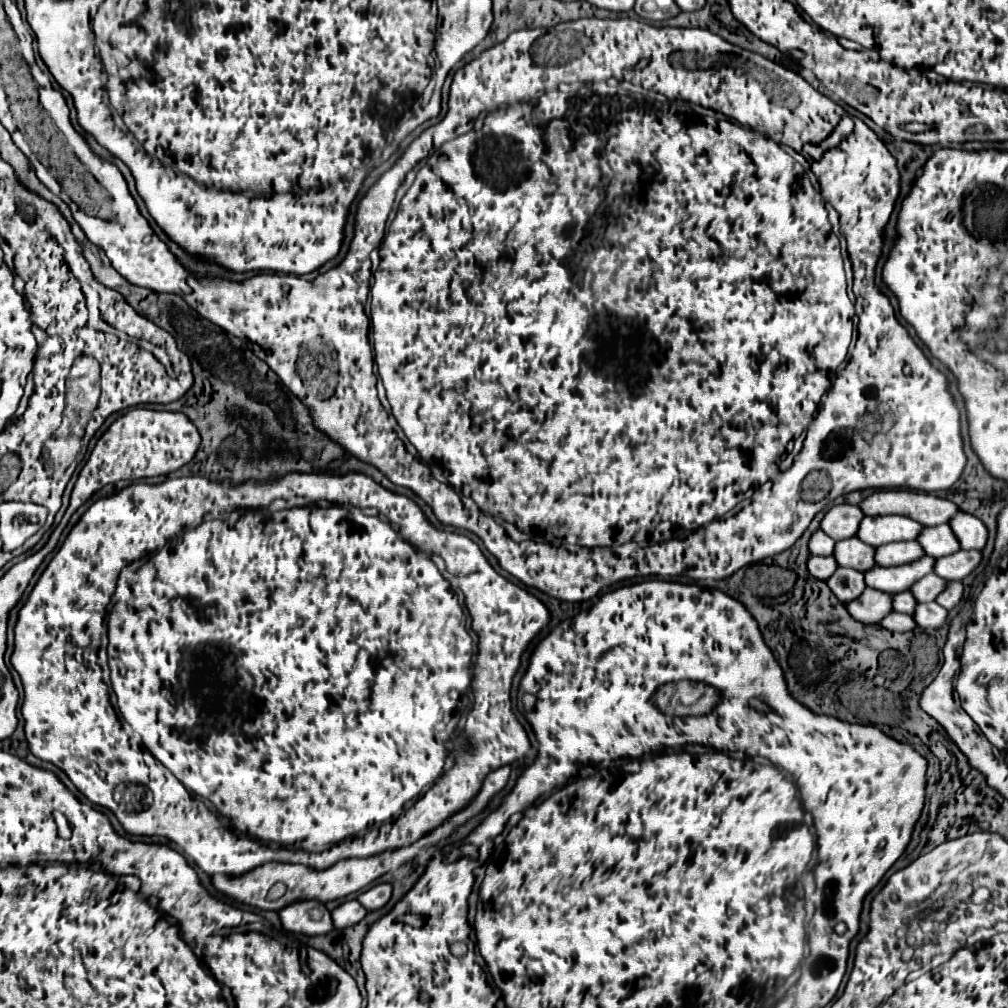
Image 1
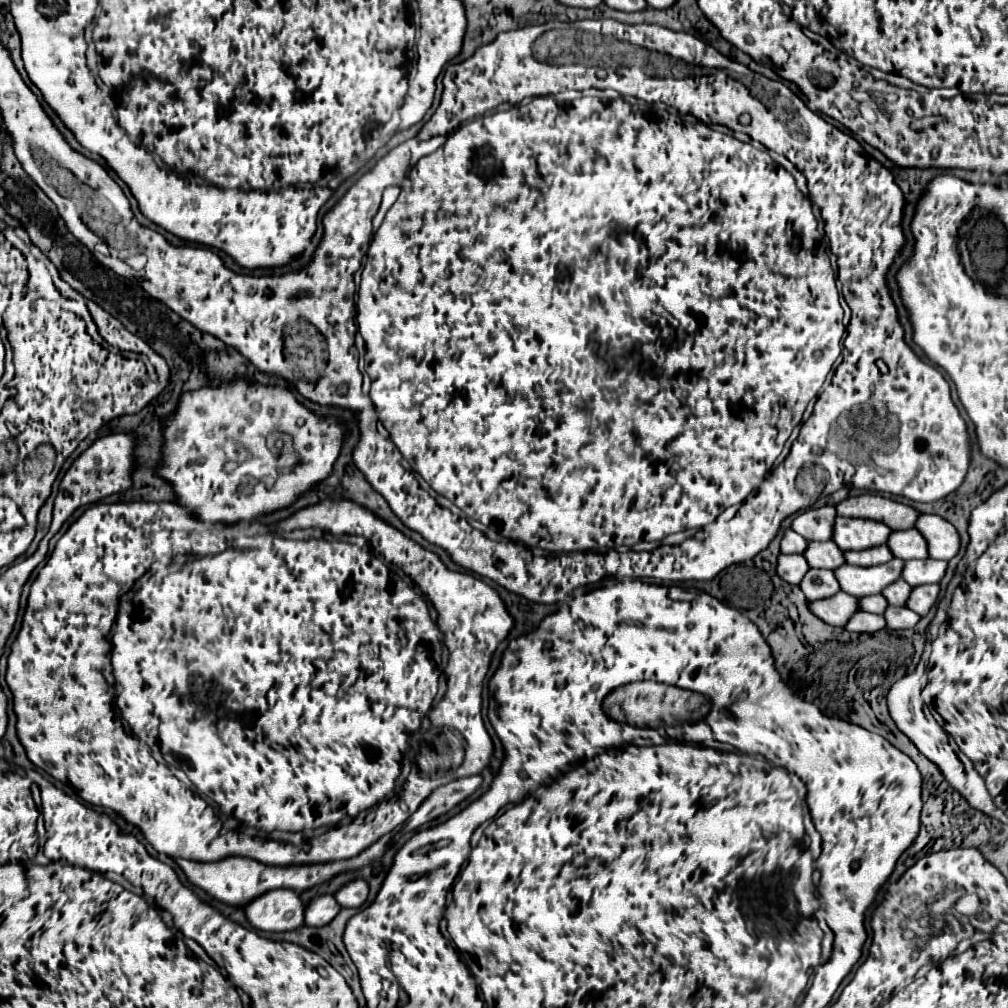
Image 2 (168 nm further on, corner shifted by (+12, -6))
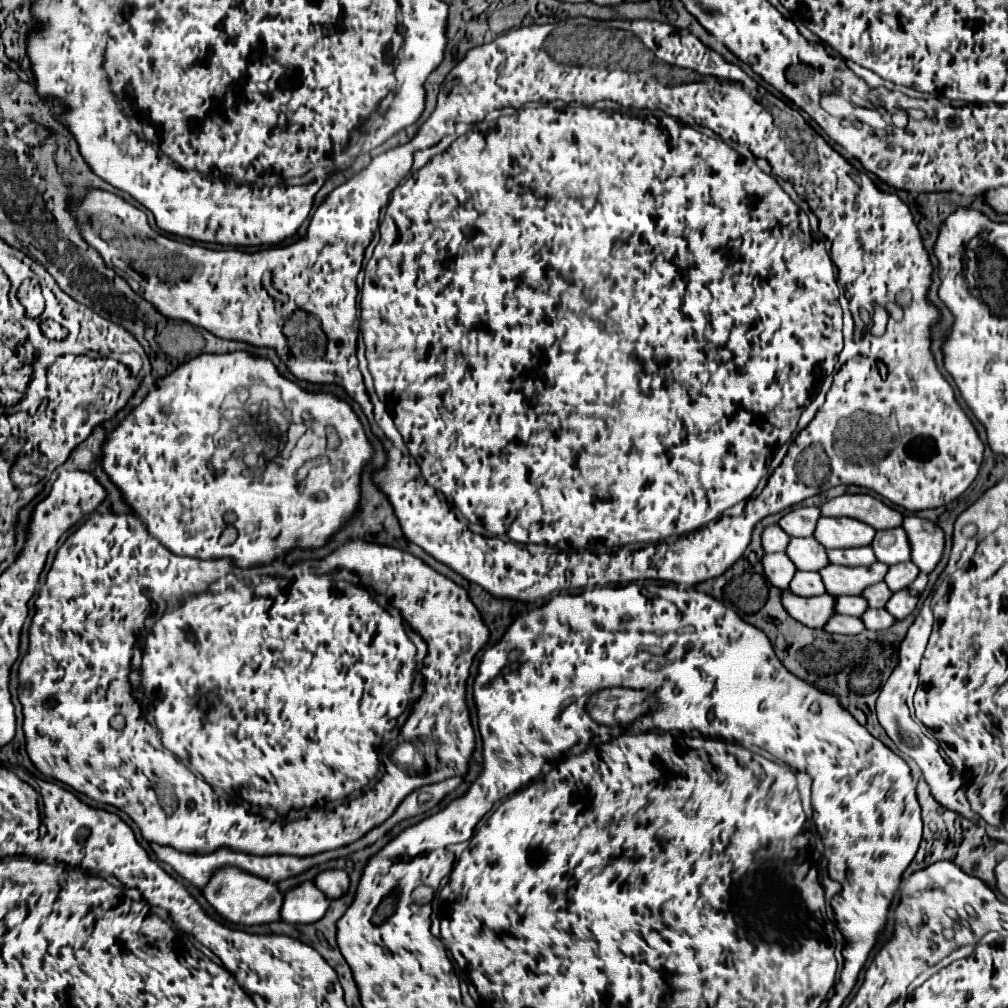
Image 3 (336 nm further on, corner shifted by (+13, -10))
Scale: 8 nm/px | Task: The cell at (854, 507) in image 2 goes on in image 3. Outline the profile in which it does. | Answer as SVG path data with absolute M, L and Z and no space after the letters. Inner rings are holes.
M843 494L839 498L833 498L825 504L821 504L821 514L823 516L833 516L833 518L853 518L875 530L887 530L887 528L897 528L901 526L903 514L881 500L869 496L869 494Z

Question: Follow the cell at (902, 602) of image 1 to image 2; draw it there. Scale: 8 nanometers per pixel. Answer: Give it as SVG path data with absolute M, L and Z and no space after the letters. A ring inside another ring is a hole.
M880 594L874 596L864 596L858 598L858 608L864 612L872 612L872 614L882 614L886 610L886 600Z

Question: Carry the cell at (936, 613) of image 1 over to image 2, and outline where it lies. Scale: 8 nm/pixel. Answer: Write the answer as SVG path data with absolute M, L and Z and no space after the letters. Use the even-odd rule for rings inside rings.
M900 606L900 608L886 608L884 610L884 618L886 618L886 626L892 630L902 630L902 628L914 628L916 622L920 620L920 616L916 612L910 612L910 608Z

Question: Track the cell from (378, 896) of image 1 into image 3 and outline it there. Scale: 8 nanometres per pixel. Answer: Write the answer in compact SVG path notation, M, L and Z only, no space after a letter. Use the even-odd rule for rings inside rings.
M327 870L315 878L315 886L321 892L325 892L325 896L331 900L345 896L345 890L349 890L349 884L351 884L349 874L343 870Z

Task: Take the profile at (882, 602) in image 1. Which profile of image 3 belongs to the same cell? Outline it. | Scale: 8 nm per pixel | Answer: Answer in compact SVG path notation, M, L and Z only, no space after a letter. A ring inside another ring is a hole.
M783 592L783 606L785 610L799 620L801 624L809 628L823 628L827 620L835 614L835 598L829 594L813 596L813 598L801 598L793 592Z

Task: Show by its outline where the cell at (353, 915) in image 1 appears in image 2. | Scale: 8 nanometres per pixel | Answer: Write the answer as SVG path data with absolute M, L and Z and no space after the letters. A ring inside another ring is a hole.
M332 894L314 896L314 898L306 904L304 924L306 924L306 926L318 926L318 928L320 928L322 924L328 924L338 912L340 912L340 904L334 900Z

